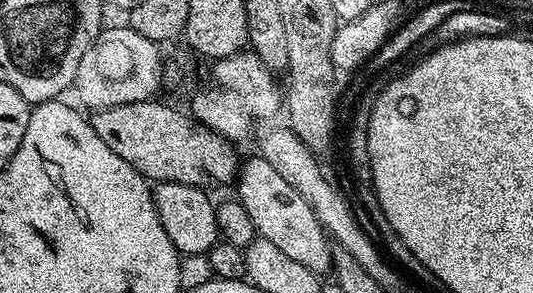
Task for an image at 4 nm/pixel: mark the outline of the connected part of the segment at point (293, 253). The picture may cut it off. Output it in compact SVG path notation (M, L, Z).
M254 155L247 162L242 162L241 168L237 173L237 186L239 185L239 194L237 200L247 213L251 225L256 234L262 240L273 243L273 247L278 247L284 255L289 255L297 263L301 263L305 268L311 269L316 275L323 275L328 272L329 255L323 251L323 240L325 231L316 221L309 203L277 175L277 167L273 167L261 155Z

